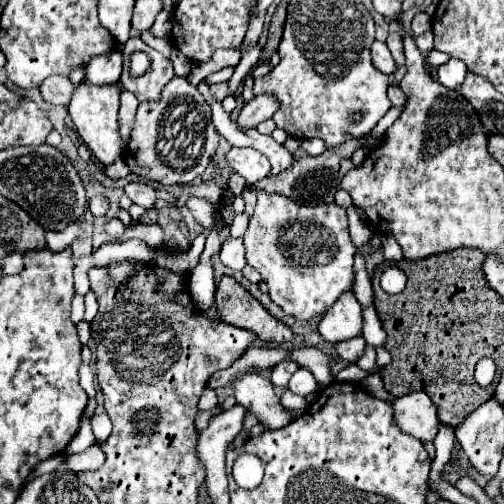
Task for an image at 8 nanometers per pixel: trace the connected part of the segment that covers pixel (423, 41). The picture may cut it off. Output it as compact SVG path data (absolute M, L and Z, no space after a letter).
M424 33L424 35L414 37L414 43L416 43L416 47L422 51L424 57L428 57L428 53L434 49L434 41L432 41L432 39L434 39L432 33Z

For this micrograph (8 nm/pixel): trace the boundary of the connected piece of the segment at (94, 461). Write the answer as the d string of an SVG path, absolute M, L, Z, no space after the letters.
M92 445L86 451L77 454L66 455L64 463L72 473L82 473L82 471L94 471L99 469L105 461L105 455L96 445Z

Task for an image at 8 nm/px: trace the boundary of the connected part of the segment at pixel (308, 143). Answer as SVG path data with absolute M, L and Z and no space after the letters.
M304 139L302 147L308 155L322 155L326 151L326 145L322 139Z

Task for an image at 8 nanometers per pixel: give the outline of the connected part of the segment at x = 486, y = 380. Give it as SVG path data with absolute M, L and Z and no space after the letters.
M484 358L484 362L482 360L481 362L478 363L485 364L476 365L474 373L475 381L480 386L485 387L492 382L496 372L496 365L494 361L490 358Z

